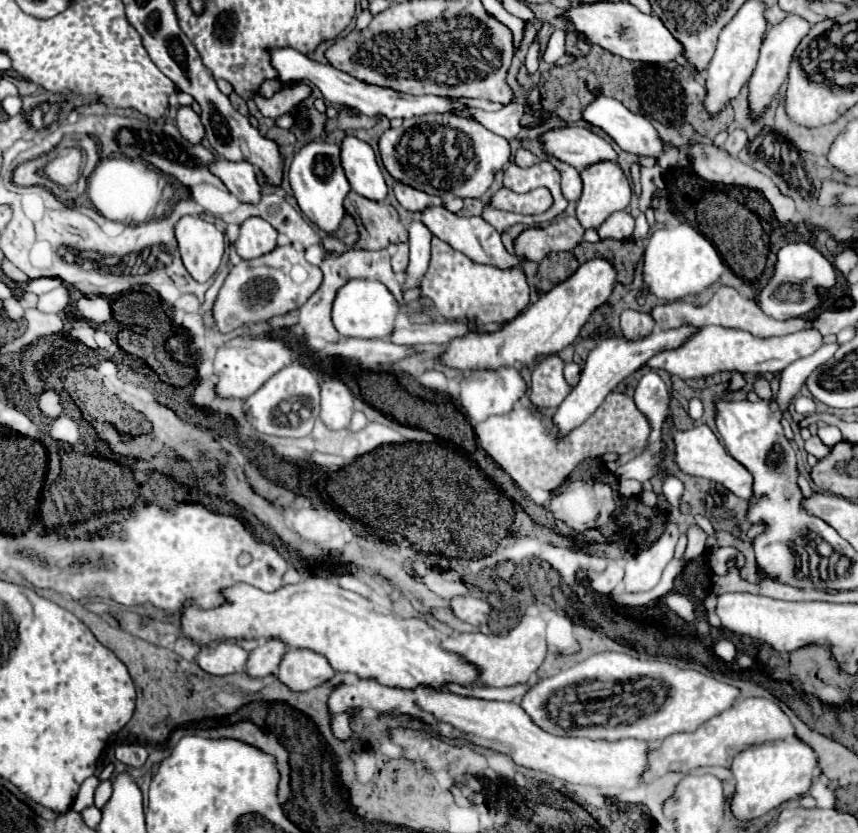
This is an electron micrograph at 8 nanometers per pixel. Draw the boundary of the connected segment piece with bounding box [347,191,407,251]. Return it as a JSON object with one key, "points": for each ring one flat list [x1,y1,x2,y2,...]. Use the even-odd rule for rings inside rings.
{"points":[[351,191,347,199,353,203,363,223,359,247,377,251,377,249,385,249,391,243,407,241,407,227,399,219,399,213,395,207,365,199,363,195,357,195,355,191]]}

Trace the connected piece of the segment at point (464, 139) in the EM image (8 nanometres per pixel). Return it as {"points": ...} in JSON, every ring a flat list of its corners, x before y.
{"points":[[421,115,417,119,405,119,401,127,387,129,379,139,379,153,389,175,413,189,421,189,429,195,441,199,449,197,481,197,493,183,495,173,509,161,511,147,509,141,473,119,463,119,457,115]]}

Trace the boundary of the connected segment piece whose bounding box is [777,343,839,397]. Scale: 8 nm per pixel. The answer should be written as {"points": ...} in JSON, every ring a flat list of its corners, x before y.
{"points":[[837,343,831,345,823,345,821,349,817,349,813,355,797,359,795,363,791,363,789,367,785,367,781,371,781,379,779,379,779,395,777,397,795,397,797,391,805,385,805,379,809,377,809,373,823,365,827,359,833,357,833,353,837,351]]}

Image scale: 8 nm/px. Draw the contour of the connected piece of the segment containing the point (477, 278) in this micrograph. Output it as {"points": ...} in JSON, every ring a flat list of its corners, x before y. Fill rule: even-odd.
{"points":[[433,237,431,265,421,285,421,297,431,299,447,321,467,319,475,325,507,323,511,321,511,313,521,313,529,305,529,285,519,269,501,271,491,265,479,265,445,241]]}

